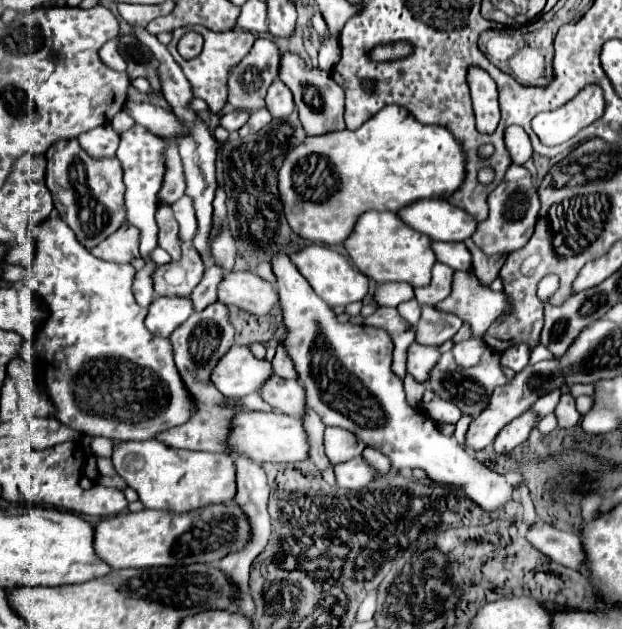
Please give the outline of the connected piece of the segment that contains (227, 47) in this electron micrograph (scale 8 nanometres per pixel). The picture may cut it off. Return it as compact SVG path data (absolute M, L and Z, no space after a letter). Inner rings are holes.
M182 26L182 28L176 28L176 30L172 32L172 42L168 44L168 50L170 50L170 54L174 56L174 60L178 62L178 66L182 66L182 72L184 72L184 76L188 78L188 82L190 82L190 86L192 86L192 96L202 98L202 100L208 104L208 110L210 110L212 114L218 114L218 112L226 106L226 102L228 102L228 86L226 86L226 82L228 82L230 70L232 70L238 62L242 62L242 58L252 50L254 40L256 40L256 36L250 34L250 32L246 32L246 30L242 30L242 28L230 30L230 32L226 32L226 34L216 34L216 32L212 32L212 30L204 28L204 26ZM190 30L194 30L194 32L198 32L198 34L204 36L204 50L202 50L200 56L196 56L196 58L184 60L184 58L178 54L178 50L176 50L176 44L178 44L178 40L180 40L186 32L190 32Z

